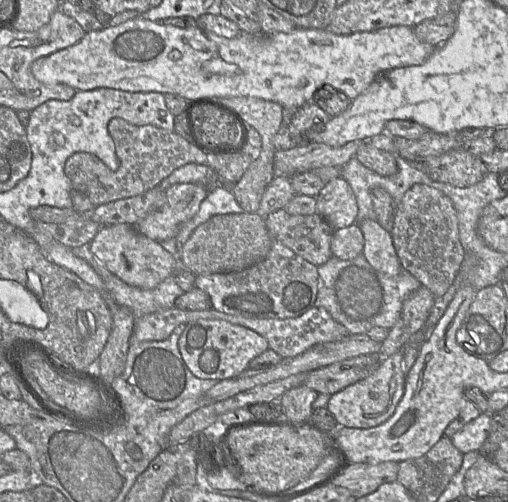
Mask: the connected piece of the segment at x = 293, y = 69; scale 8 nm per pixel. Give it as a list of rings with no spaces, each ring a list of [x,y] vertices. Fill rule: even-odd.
[[[138,16],[137,18],[126,21],[118,26],[110,27],[108,29],[100,31],[87,32],[85,33],[84,37],[76,44],[54,52],[50,55],[36,59],[31,64],[31,72],[33,76],[42,83],[65,84],[77,91],[110,88],[128,92],[159,92],[163,95],[179,95],[189,103],[196,99],[253,97],[276,102],[282,105],[283,109],[286,112],[292,114],[304,106],[306,103],[311,102],[316,92],[324,86],[332,86],[336,90],[346,94],[350,100],[353,100],[362,94],[380,75],[385,74],[386,72],[395,68],[420,65],[424,63],[437,48],[431,44],[419,40],[414,32],[414,28],[410,26],[394,26],[366,32],[356,32],[350,35],[334,34],[332,32],[329,32],[327,29],[297,28],[294,31],[288,33],[277,32],[273,34],[264,34],[260,32],[256,34],[249,34],[242,32],[238,36],[228,39],[217,36],[209,31],[200,29],[197,26],[182,29],[173,26],[167,26],[160,22],[162,21],[153,22],[144,19],[141,16]]]

